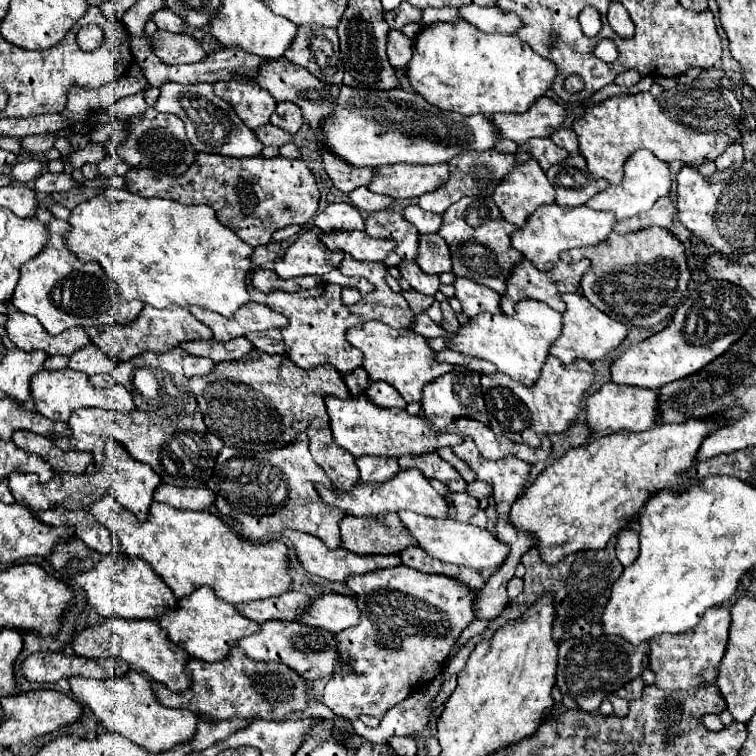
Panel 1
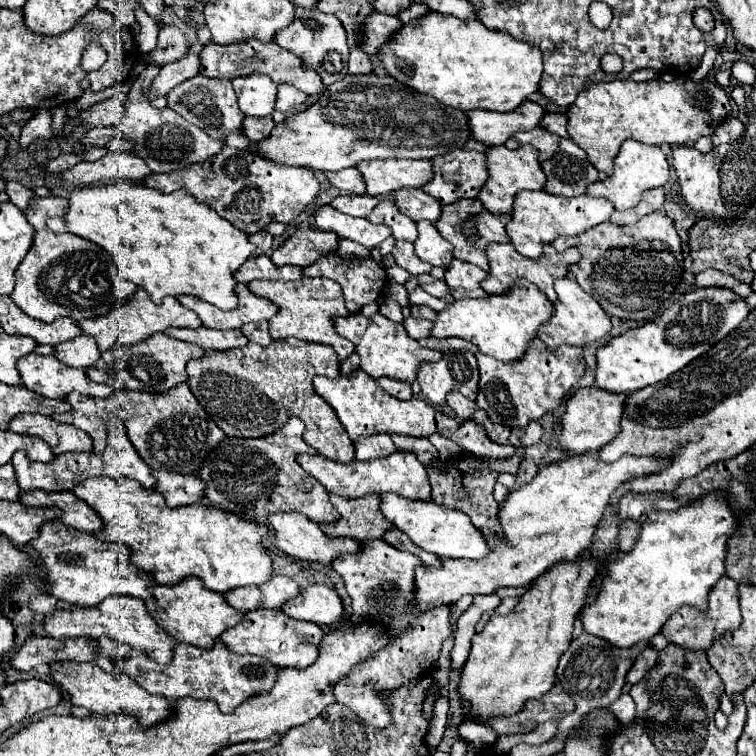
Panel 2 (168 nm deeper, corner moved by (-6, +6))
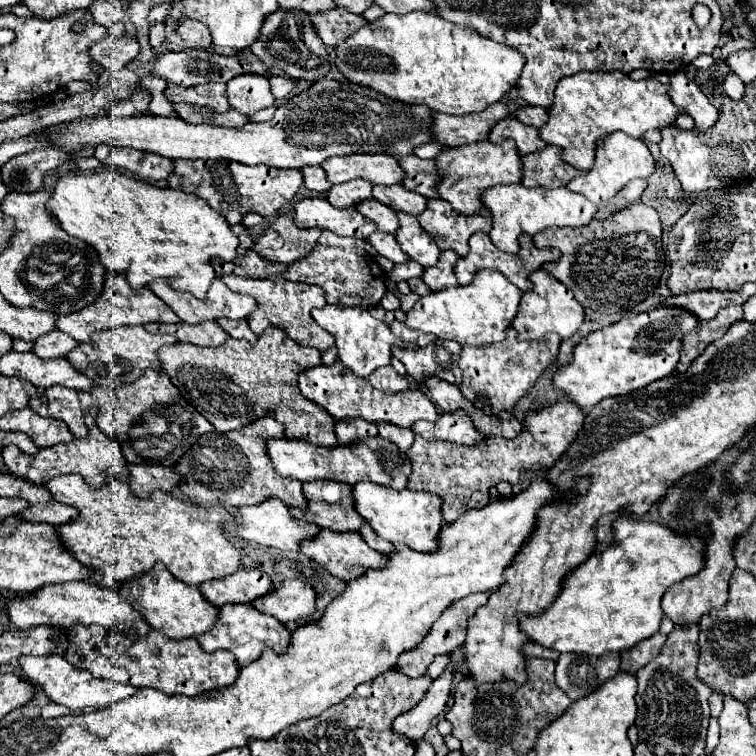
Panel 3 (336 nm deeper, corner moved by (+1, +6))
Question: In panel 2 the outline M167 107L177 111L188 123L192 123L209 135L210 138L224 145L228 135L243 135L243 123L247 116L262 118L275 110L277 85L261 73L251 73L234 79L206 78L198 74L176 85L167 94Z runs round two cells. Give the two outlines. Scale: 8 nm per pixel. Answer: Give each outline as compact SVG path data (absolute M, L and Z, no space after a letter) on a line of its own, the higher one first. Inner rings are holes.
M251 73L231 79L231 84L244 115L262 118L275 110L277 85L268 75Z
M198 74L193 79L187 79L176 85L167 94L167 107L177 111L188 123L192 123L209 135L210 138L224 145L228 135L243 135L243 123L247 115L240 110L237 95L232 88L231 80L222 78L206 78Z

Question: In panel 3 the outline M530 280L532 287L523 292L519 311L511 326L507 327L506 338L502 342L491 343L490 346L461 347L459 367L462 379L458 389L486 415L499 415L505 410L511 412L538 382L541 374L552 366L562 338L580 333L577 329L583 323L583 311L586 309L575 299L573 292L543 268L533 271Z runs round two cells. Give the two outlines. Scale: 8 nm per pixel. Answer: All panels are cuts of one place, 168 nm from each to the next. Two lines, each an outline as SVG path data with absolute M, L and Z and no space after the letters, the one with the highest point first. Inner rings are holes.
M543 268L530 274L532 287L524 291L519 302L519 311L513 318L511 326L517 331L518 338L522 341L532 341L543 338L550 333L560 335L560 338L571 338L579 335L579 325L583 323L584 306L575 299L573 292L563 283L547 274Z
M509 326L502 342L491 343L490 346L462 346L459 355L462 379L458 389L462 396L486 415L499 415L505 410L511 412L538 382L541 374L552 366L561 340L560 335L550 333L541 339L522 341L513 326Z

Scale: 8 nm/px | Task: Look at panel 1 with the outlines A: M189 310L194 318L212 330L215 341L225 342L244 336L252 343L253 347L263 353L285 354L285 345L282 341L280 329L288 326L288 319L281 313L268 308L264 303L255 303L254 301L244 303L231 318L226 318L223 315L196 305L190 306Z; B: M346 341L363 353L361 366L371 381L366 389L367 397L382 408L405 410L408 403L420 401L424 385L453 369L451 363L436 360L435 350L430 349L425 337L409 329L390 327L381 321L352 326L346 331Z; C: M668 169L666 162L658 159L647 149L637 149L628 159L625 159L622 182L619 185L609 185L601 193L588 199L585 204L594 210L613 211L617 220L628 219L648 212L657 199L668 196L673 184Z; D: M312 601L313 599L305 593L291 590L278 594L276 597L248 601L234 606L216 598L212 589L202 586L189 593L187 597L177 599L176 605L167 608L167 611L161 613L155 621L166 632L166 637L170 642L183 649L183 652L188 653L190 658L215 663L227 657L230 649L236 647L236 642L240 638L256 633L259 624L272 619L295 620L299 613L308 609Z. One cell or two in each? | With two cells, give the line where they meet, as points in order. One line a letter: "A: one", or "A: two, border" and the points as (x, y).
A: two, border (279, 329), (267, 328), (265, 330), (246, 332), (243, 335)
B: two, border (371, 382), (375, 380), (387, 382), (407, 403)
C: one
D: two, border (236, 606), (235, 608), (248, 619), (259, 623)

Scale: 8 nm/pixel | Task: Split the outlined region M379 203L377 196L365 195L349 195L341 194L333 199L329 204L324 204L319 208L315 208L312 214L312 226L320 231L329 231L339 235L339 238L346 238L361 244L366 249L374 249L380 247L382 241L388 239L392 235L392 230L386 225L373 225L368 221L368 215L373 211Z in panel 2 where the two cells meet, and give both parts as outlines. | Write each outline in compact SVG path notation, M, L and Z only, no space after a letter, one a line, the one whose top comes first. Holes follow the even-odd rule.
M342 193L341 196L334 198L329 204L333 209L337 209L351 217L367 218L378 203L379 199L377 199L377 196Z
M330 204L315 208L312 214L312 226L320 231L329 231L361 244L366 249L380 247L382 241L392 235L386 225L373 225L368 218L351 217L333 209Z

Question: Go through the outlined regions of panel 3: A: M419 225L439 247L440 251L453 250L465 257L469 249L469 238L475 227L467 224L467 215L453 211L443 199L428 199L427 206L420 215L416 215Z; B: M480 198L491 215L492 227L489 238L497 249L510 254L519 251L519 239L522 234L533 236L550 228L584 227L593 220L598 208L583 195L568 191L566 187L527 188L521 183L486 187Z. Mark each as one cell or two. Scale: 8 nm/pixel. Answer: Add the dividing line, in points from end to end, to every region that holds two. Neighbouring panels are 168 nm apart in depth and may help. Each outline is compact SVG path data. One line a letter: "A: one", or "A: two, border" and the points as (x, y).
A: one
B: one

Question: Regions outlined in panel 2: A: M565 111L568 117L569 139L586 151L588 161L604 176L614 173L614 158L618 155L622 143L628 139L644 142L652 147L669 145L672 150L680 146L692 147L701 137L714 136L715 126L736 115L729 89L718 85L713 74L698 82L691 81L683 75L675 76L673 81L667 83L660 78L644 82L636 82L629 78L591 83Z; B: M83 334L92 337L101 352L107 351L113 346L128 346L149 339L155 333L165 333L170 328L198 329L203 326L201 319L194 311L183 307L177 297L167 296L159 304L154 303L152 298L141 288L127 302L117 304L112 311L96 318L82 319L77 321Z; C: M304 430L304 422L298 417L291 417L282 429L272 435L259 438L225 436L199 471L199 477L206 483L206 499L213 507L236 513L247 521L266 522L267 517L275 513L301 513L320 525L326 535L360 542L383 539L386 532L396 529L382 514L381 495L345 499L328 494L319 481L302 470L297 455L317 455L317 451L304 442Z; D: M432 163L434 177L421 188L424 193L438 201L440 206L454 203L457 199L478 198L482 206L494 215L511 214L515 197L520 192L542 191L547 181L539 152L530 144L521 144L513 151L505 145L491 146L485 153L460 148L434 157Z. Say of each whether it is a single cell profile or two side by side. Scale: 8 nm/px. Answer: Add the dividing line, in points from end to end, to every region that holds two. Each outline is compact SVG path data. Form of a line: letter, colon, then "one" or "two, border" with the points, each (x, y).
A: one
B: one
C: two, border (329, 494), (329, 500), (337, 511), (338, 519), (334, 523), (320, 525)
D: two, border (487, 152), (486, 165), (488, 175), (478, 191), (478, 197)

